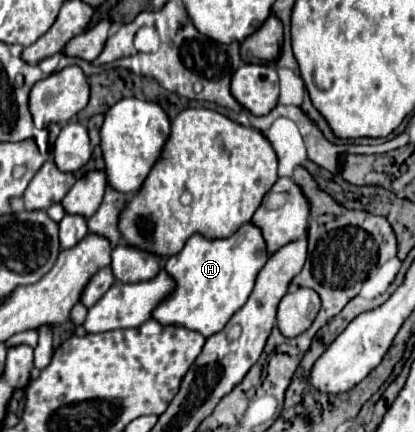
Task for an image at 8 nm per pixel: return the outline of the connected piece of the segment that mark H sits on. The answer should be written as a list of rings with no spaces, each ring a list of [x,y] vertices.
[[[251,223],[239,227],[229,239],[209,241],[203,235],[189,237],[185,247],[163,263],[163,269],[175,281],[175,289],[153,309],[151,317],[161,325],[185,327],[203,337],[219,333],[249,299],[265,259],[265,241],[261,231]]]

